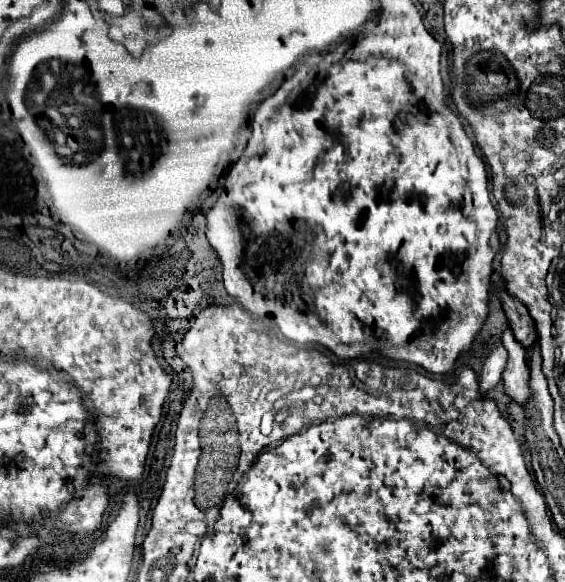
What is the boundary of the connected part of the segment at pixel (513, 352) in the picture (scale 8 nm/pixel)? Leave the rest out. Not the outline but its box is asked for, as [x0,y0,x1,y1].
[501,327,529,405]

